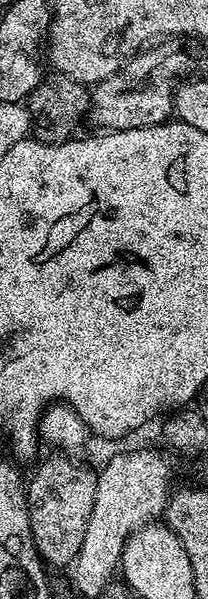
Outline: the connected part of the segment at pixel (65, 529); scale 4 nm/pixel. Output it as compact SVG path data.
M53 453L50 459L43 459L27 479L25 500L29 503L31 533L42 563L50 568L68 568L79 553L79 545L83 545L83 533L87 533L91 509L95 509L97 471L76 463L76 458L65 453Z

